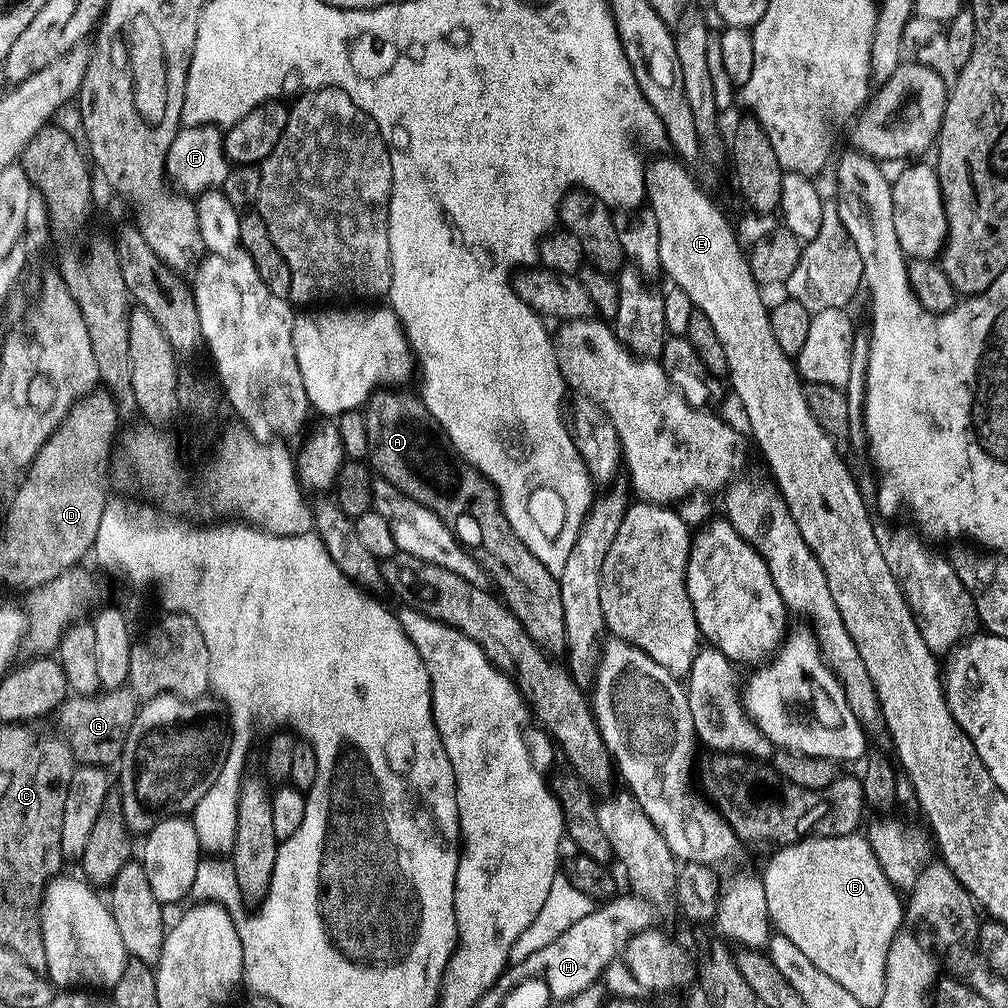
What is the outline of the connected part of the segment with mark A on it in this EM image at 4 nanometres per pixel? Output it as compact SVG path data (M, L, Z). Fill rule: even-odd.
M385 386L373 392L363 409L366 434L370 437L368 460L375 475L398 486L402 494L434 510L459 538L460 544L484 567L484 575L496 583L495 591L506 607L522 622L526 634L545 652L563 653L568 647L562 594L557 573L552 572L514 534L496 488L472 464L460 457L442 426L430 414L415 391Z

